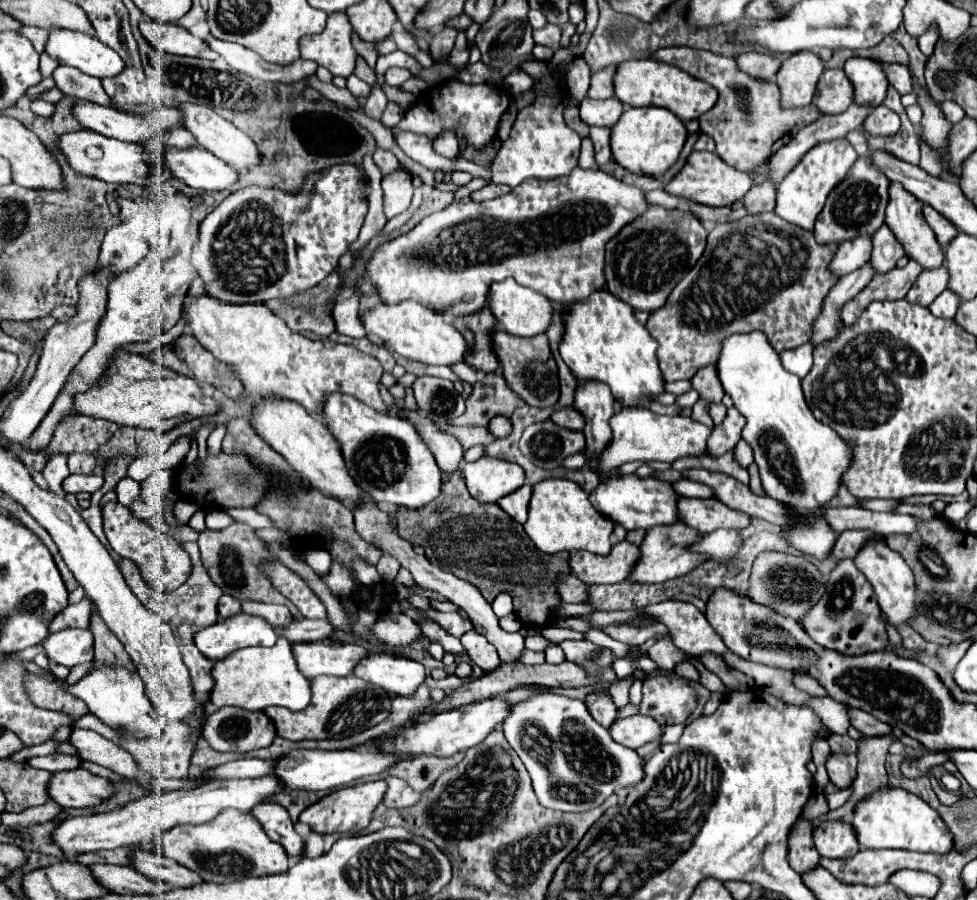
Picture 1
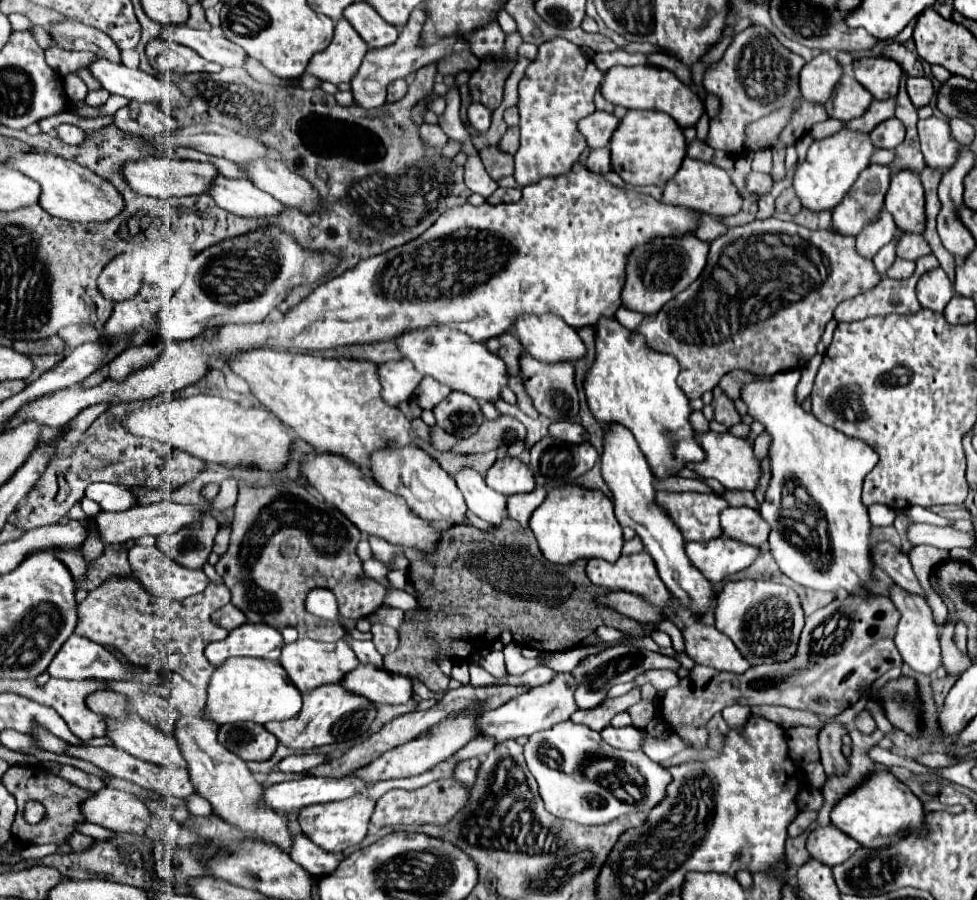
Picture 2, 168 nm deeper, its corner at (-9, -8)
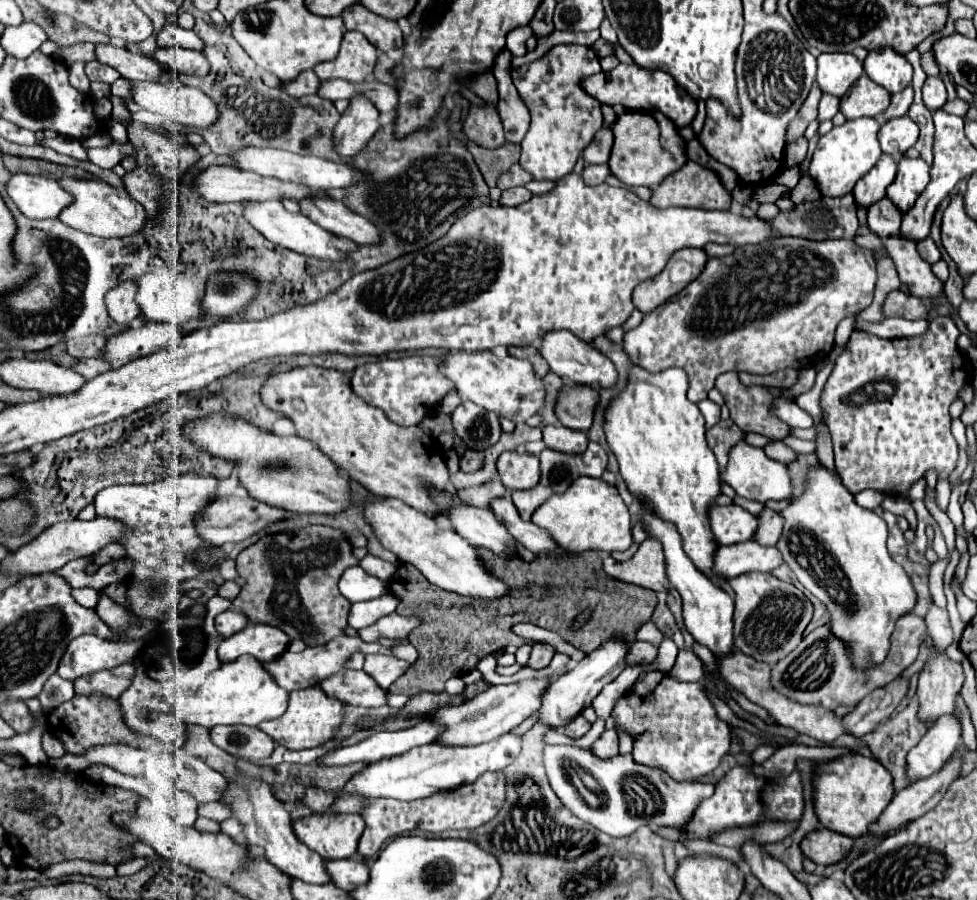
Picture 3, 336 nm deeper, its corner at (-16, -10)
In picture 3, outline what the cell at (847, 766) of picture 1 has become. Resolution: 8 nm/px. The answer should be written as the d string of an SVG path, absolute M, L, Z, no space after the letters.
M896 678L888 686L878 688L872 694L868 694L864 702L858 702L852 712L842 716L846 734L860 738L872 732L872 728L876 728L880 722L886 722L888 716L898 706L898 702L904 698L906 690L908 690L908 680Z

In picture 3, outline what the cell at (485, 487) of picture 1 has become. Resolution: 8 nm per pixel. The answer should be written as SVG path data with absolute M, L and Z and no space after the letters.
M504 452L496 462L500 480L508 490L528 490L540 482L538 458L526 452Z

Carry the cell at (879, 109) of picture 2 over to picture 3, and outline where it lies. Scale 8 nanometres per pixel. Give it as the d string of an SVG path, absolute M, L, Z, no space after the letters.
M908 86L906 90L898 92L898 94L892 94L892 100L890 100L890 106L878 116L878 122L888 122L890 118L898 118L898 116L904 116L912 104L912 86Z

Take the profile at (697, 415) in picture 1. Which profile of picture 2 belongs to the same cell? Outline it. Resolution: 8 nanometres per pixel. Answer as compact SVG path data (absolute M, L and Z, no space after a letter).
M719 386L713 388L713 402L711 402L711 404L713 404L713 408L715 408L715 420L717 420L717 422L721 422L721 424L725 424L725 426L735 426L735 424L741 422L741 416L739 416L739 412L735 410L733 400L727 398L727 394L725 394Z

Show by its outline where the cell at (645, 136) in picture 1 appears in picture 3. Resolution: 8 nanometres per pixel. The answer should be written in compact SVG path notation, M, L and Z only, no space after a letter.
M624 112L616 118L614 126L614 148L610 154L612 174L628 186L656 188L664 178L678 172L684 164L684 146L674 122L660 112Z

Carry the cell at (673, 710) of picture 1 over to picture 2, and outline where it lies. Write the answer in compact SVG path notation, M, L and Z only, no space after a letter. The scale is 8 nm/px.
M861 594L861 596L845 596L833 600L829 606L813 612L809 618L805 618L805 626L797 644L797 652L791 660L777 662L777 664L763 664L763 666L751 666L743 674L729 674L729 672L717 672L707 666L695 666L691 670L689 678L681 678L677 686L659 692L657 696L657 708L661 710L659 720L667 724L693 724L703 726L711 720L715 712L721 712L725 706L731 704L745 704L745 706L761 706L761 704L775 704L775 706L787 706L797 710L811 710L817 716L831 718L841 714L843 710L851 708L855 702L863 698L863 692L871 688L871 684L881 678L887 670L901 666L901 654L895 648L893 636L897 632L899 624L899 610L893 606L889 598L877 596L877 594Z

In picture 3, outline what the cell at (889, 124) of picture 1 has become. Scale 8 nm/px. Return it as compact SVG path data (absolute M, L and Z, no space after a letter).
M900 116L880 126L878 140L884 154L890 154L892 158L900 158L908 148L916 144L918 134L920 134L918 126L908 116Z

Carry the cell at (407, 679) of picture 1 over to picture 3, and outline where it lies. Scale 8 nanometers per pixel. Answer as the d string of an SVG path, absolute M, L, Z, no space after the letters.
M340 670L338 674L326 678L322 688L328 696L338 698L352 706L380 708L388 704L388 690L380 688L378 682L364 670Z

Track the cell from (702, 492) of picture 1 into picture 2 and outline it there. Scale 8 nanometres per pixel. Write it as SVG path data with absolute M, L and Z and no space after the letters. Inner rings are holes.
M799 370L779 372L771 380L757 380L743 388L741 398L749 406L749 414L765 424L771 434L771 484L761 504L759 512L769 522L769 550L779 564L781 572L793 582L815 588L821 592L867 592L867 582L873 580L873 560L871 560L871 522L867 508L861 502L861 484L865 474L877 464L877 452L859 438L849 438L825 424L821 424L813 414L807 414L795 404L795 386L799 382ZM785 482L795 482L807 490L811 500L823 512L827 522L827 546L801 546L783 532L779 522L781 510L781 490Z

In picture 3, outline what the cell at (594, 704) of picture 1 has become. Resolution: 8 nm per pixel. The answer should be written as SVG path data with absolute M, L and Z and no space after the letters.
M576 716L576 718L572 718L572 720L566 724L564 734L576 740L576 738L582 738L590 728L592 728L592 724L590 724L584 716Z

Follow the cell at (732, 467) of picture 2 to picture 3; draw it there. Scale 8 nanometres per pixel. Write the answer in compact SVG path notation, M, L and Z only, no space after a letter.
M744 440L740 444L732 446L732 450L728 454L728 466L722 472L722 480L726 484L730 484L738 496L744 496L748 500L756 500L762 504L766 500L782 500L782 498L790 496L790 476L786 472L786 466L778 460L768 458L762 448L750 446Z

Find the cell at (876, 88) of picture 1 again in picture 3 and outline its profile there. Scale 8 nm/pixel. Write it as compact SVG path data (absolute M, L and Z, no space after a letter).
M892 48L868 52L864 60L864 72L870 76L870 80L886 88L890 94L904 90L912 80L910 62Z

